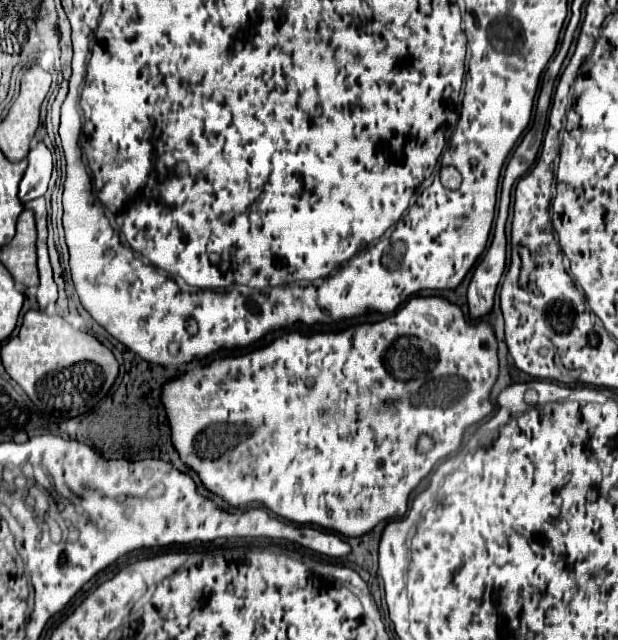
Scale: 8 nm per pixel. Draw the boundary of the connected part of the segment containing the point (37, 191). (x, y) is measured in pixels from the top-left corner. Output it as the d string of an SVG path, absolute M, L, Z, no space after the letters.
M40 141L28 153L28 169L20 181L20 201L28 203L36 197L42 197L48 189L48 181L52 175L52 153Z

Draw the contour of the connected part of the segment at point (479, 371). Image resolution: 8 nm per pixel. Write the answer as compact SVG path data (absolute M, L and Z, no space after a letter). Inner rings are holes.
M430 295L430 297L412 297L404 307L396 311L396 315L390 315L384 321L358 323L356 327L348 327L344 331L328 331L328 333L310 331L306 335L300 329L288 331L276 337L272 343L258 347L254 351L248 351L244 355L216 357L214 361L210 361L210 365L208 363L196 365L194 369L166 381L162 385L160 401L168 415L170 437L172 437L172 445L176 453L180 455L186 467L198 473L202 485L210 493L218 495L222 501L226 501L232 507L260 503L286 521L292 521L298 525L318 525L318 527L336 531L344 537L362 537L364 533L372 531L380 521L402 517L408 511L410 493L428 477L432 467L438 461L446 459L450 453L456 453L462 445L466 429L470 425L476 425L478 421L482 421L496 409L496 405L490 401L490 391L498 379L498 371L500 371L498 341L496 341L492 325L484 321L478 321L478 323L468 321L460 305L448 301L446 297ZM420 435L432 437L434 447L428 451L420 451L418 449Z

